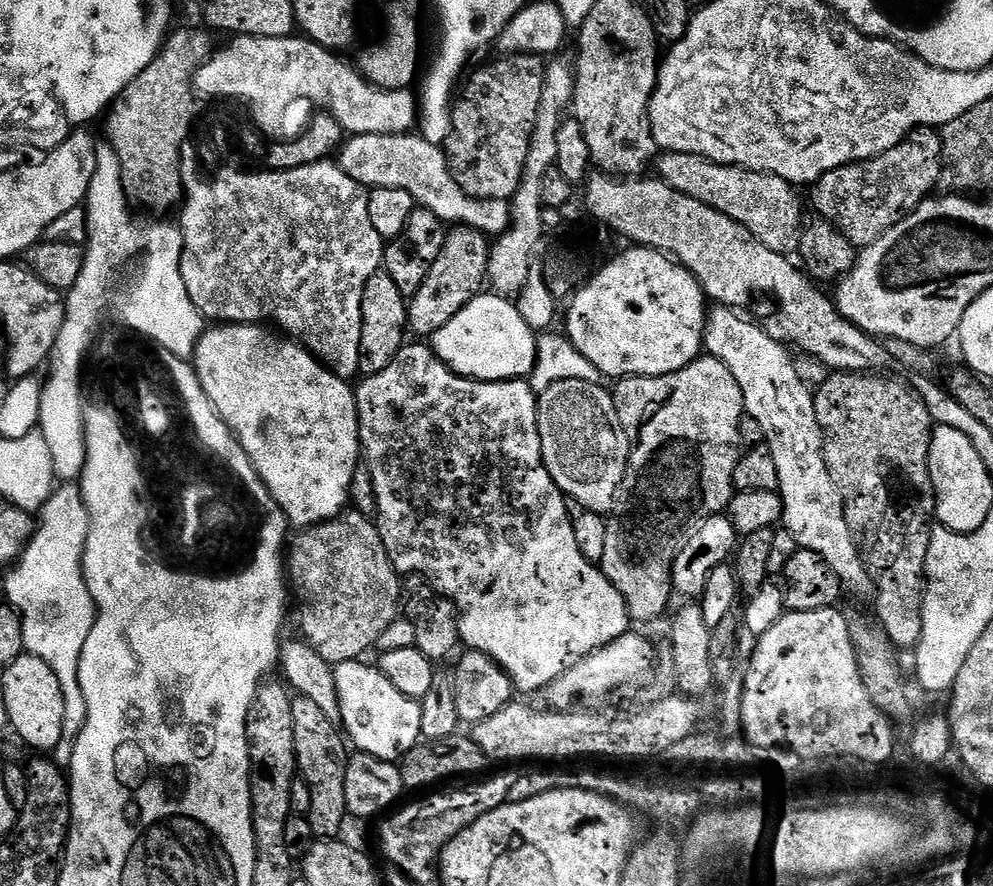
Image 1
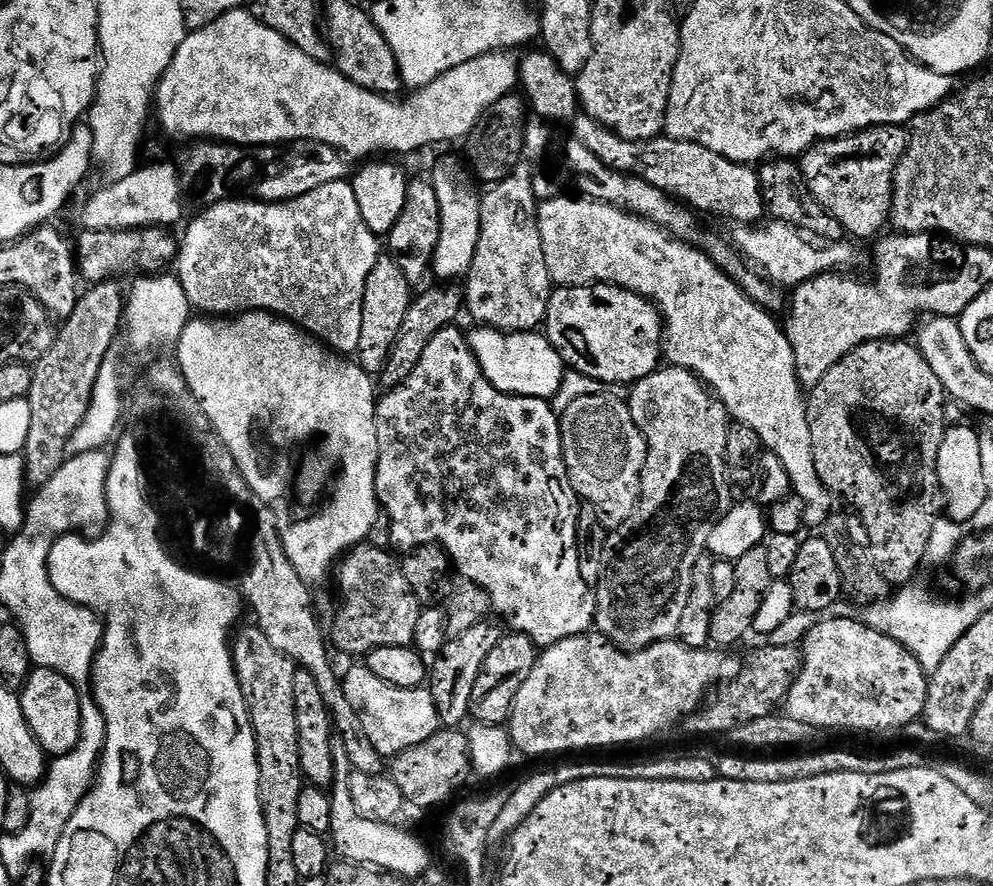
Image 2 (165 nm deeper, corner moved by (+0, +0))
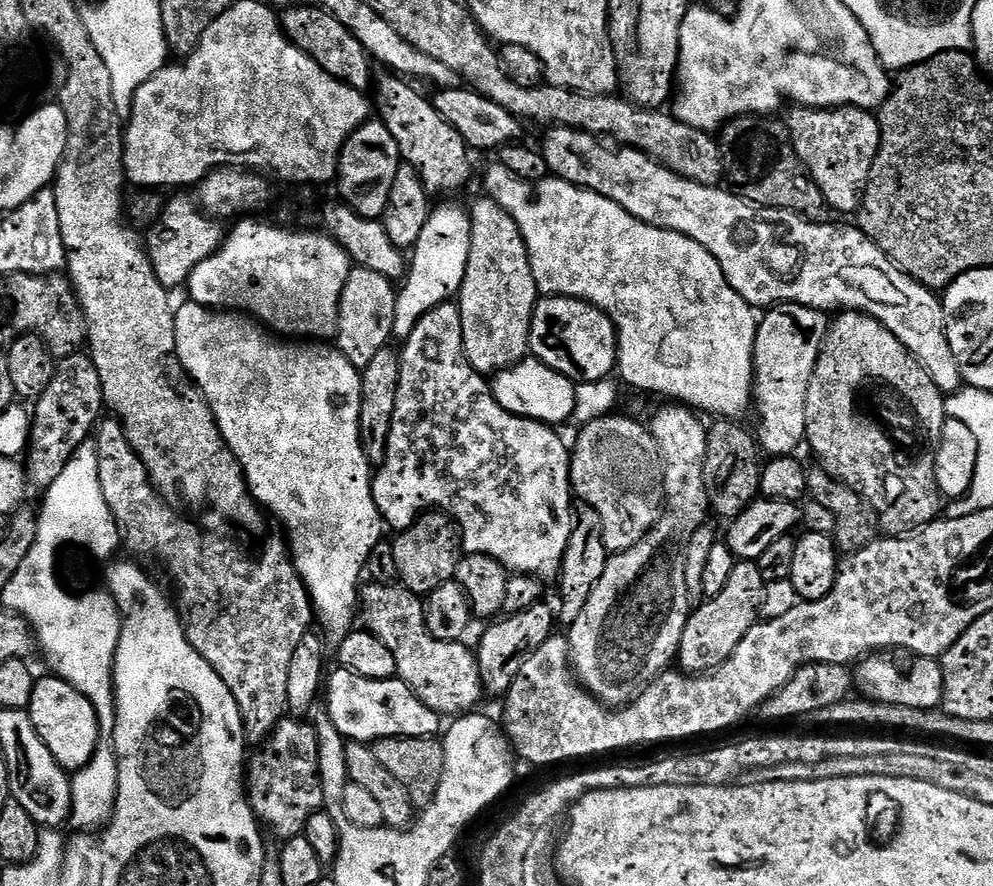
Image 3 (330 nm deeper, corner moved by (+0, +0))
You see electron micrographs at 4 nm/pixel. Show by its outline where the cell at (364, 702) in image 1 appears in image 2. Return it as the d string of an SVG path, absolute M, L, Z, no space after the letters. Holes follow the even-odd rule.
M367 666L352 668L343 677L346 698L350 698L350 706L354 706L354 714L362 721L366 735L370 737L370 746L378 750L378 754L391 758L402 750L410 750L410 746L418 746L426 742L434 733L441 731L442 725L434 698L427 687L399 688L390 686L390 682L382 682L378 674L370 674Z

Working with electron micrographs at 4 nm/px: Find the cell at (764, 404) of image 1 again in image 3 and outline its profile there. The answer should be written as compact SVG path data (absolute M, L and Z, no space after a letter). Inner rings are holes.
M496 162L494 166L484 176L484 188L489 197L497 200L511 216L516 219L520 226L520 231L528 243L528 250L532 253L535 263L538 265L539 275L543 283L552 287L551 291L557 296L574 296L578 300L587 300L596 308L602 309L612 317L613 323L618 331L618 376L625 384L633 384L640 392L653 392L656 396L669 396L669 401L681 402L683 405L691 406L701 413L713 412L716 418L736 418L739 412L744 412L748 408L748 403L754 400L754 361L757 359L756 340L760 336L761 317L757 309L753 308L734 286L726 278L722 266L698 242L686 238L677 232L671 232L665 228L655 228L638 218L634 218L618 202L606 198L602 194L592 192L589 188L579 188L576 184L571 184L559 178L549 178L540 184L529 184L528 181L518 178L505 166Z

